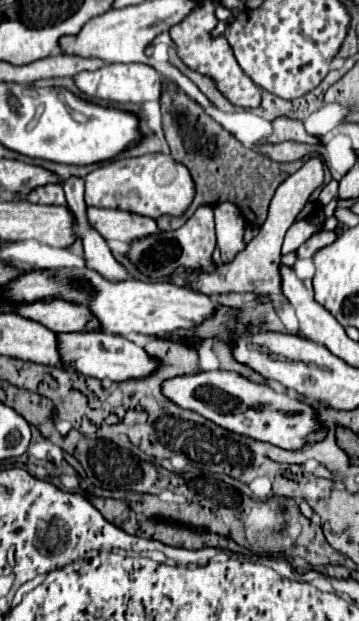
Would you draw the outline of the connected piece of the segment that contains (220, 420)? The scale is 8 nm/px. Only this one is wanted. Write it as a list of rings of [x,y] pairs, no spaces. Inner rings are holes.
[[[211,370],[175,376],[161,384],[161,392],[181,408],[199,412],[203,418],[219,424],[229,432],[271,442],[287,450],[299,450],[305,442],[317,442],[325,436],[325,430],[315,420],[313,408],[305,404],[297,394],[275,392],[267,382],[257,382],[237,372]]]

